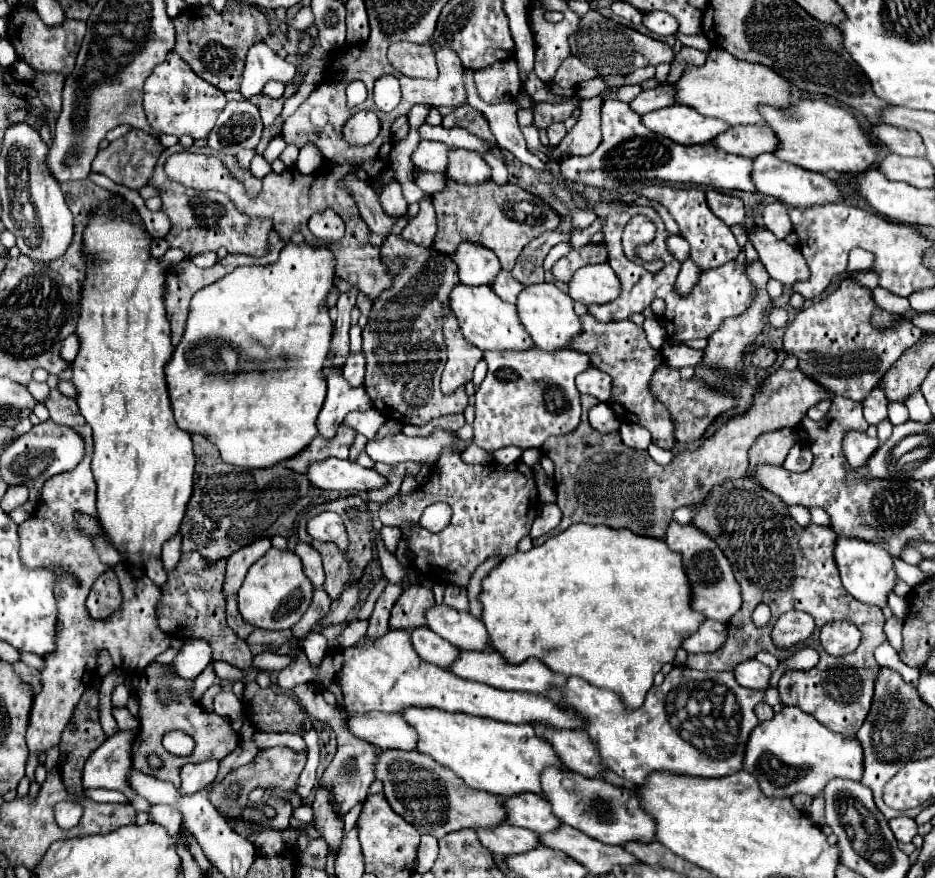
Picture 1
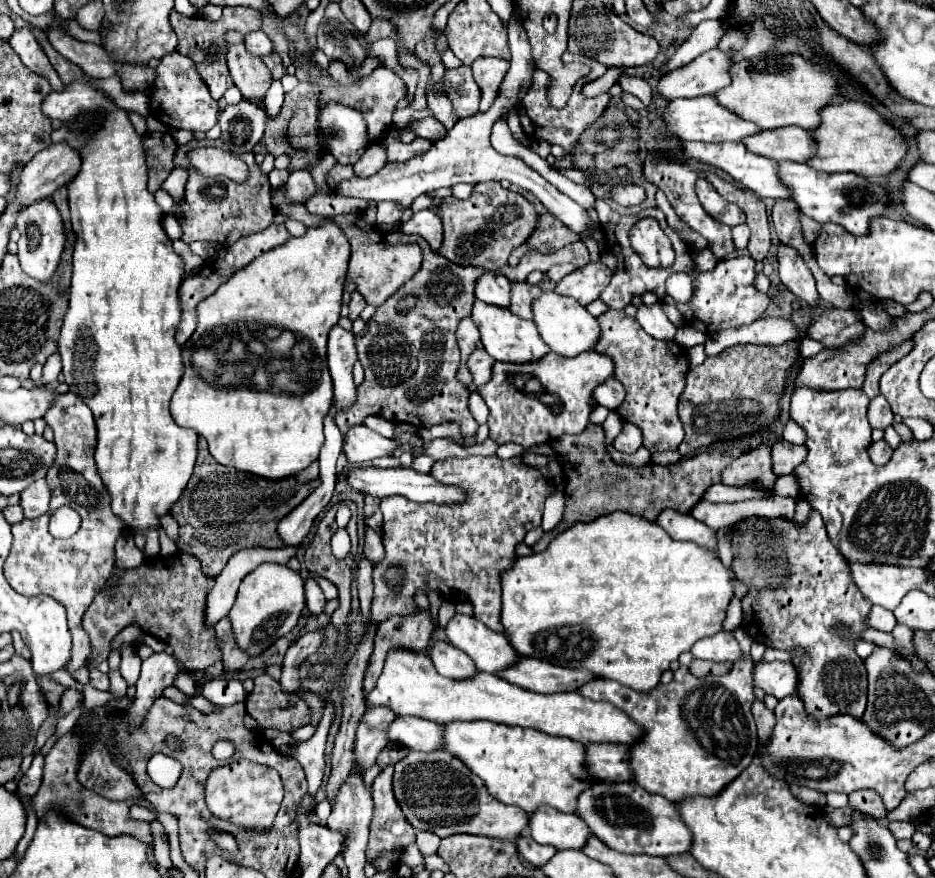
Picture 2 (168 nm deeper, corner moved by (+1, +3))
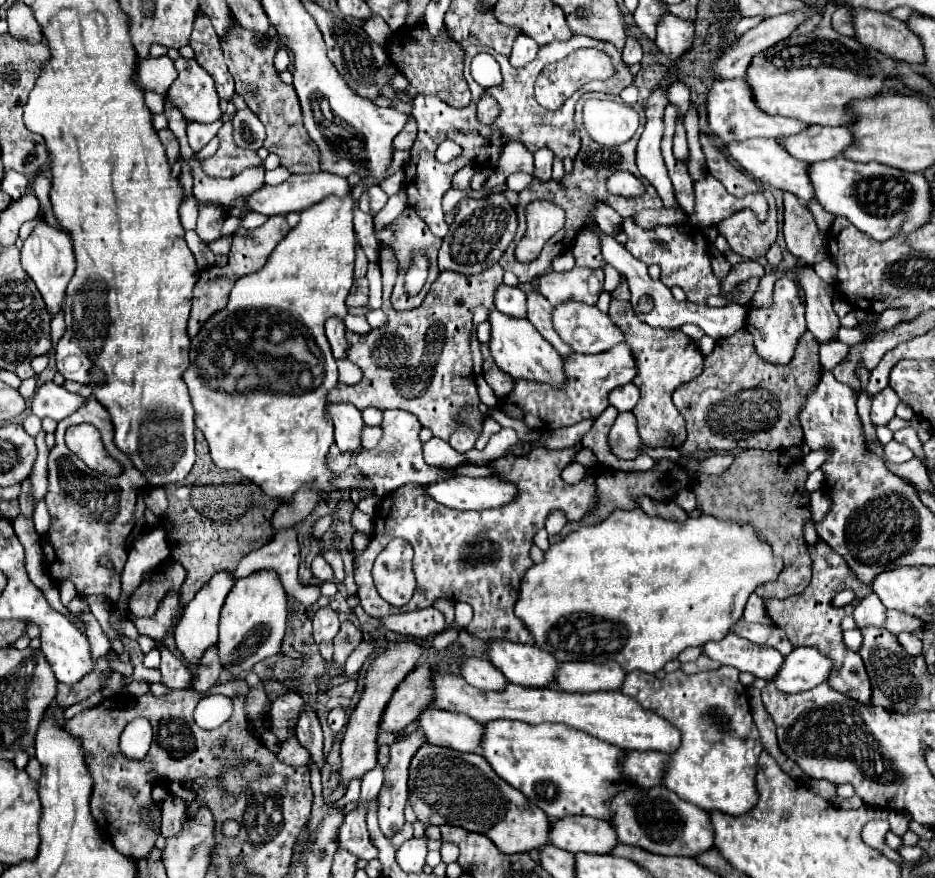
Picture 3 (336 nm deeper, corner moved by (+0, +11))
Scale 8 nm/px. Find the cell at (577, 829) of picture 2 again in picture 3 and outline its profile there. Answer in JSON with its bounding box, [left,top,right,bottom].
[550,817,618,855]

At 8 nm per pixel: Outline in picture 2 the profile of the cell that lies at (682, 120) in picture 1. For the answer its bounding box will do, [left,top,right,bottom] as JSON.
[663,95,761,143]

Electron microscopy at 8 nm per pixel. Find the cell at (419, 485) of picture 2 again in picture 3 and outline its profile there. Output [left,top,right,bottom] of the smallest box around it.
[426,477,518,509]

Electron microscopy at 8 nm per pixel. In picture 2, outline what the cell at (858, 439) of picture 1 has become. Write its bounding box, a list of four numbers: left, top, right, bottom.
[869,439,893,465]

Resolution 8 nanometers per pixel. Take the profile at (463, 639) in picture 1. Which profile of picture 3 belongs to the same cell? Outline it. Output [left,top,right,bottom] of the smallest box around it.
[486,639,558,687]

